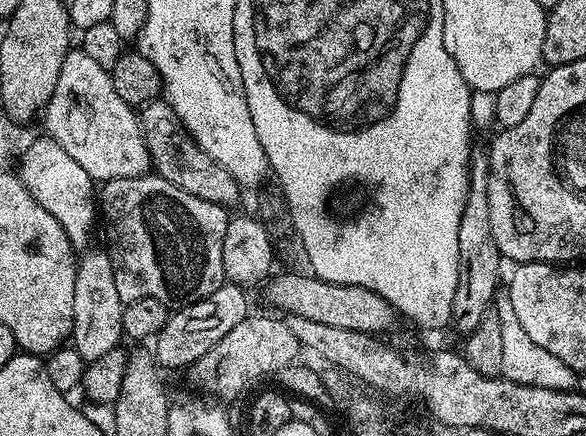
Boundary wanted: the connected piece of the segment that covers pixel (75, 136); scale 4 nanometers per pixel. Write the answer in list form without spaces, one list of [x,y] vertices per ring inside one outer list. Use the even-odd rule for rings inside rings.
[[[83,48],[69,49],[66,60],[62,60],[62,72],[58,72],[54,96],[44,105],[43,118],[43,133],[64,148],[97,183],[141,178],[152,170],[137,111],[114,92],[111,73],[86,56]]]

